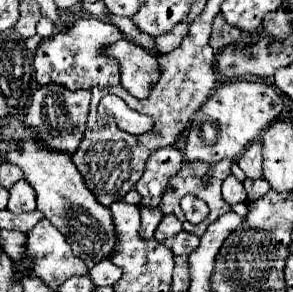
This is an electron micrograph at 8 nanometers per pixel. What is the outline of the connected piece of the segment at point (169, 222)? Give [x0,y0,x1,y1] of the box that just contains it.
[154,215,182,243]

